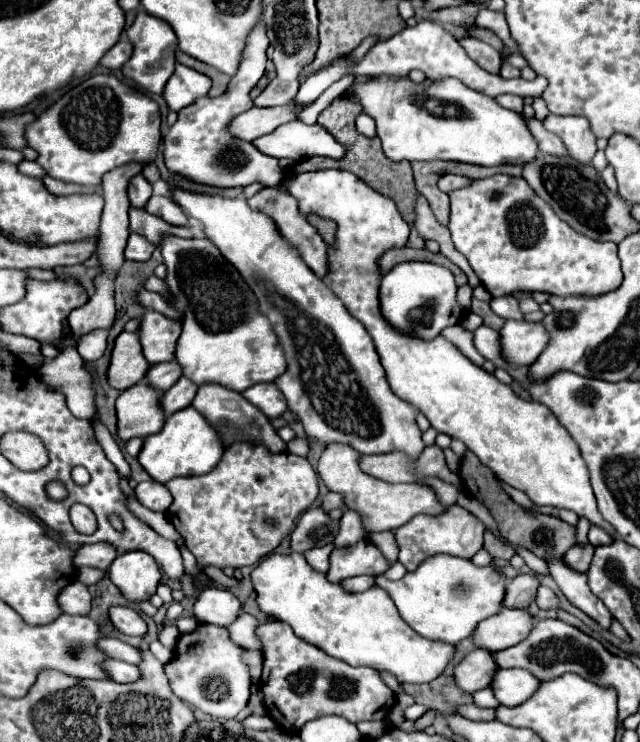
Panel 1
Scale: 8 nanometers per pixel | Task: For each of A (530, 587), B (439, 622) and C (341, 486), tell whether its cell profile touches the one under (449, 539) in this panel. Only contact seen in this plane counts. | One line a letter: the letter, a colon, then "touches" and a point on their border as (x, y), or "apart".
A: apart
B: touches (443, 554)
C: touches (419, 514)

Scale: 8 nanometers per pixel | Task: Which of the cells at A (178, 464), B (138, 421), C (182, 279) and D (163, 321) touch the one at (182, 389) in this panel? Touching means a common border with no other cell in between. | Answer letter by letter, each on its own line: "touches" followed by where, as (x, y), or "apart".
A: touches (179, 410)
B: touches (161, 406)
C: touches (190, 379)
D: apart

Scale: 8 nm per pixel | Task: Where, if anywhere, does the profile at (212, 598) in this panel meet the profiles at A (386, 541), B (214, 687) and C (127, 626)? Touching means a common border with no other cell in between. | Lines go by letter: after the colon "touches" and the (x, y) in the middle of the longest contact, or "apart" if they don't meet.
A: apart
B: touches (213, 623)
C: apart

